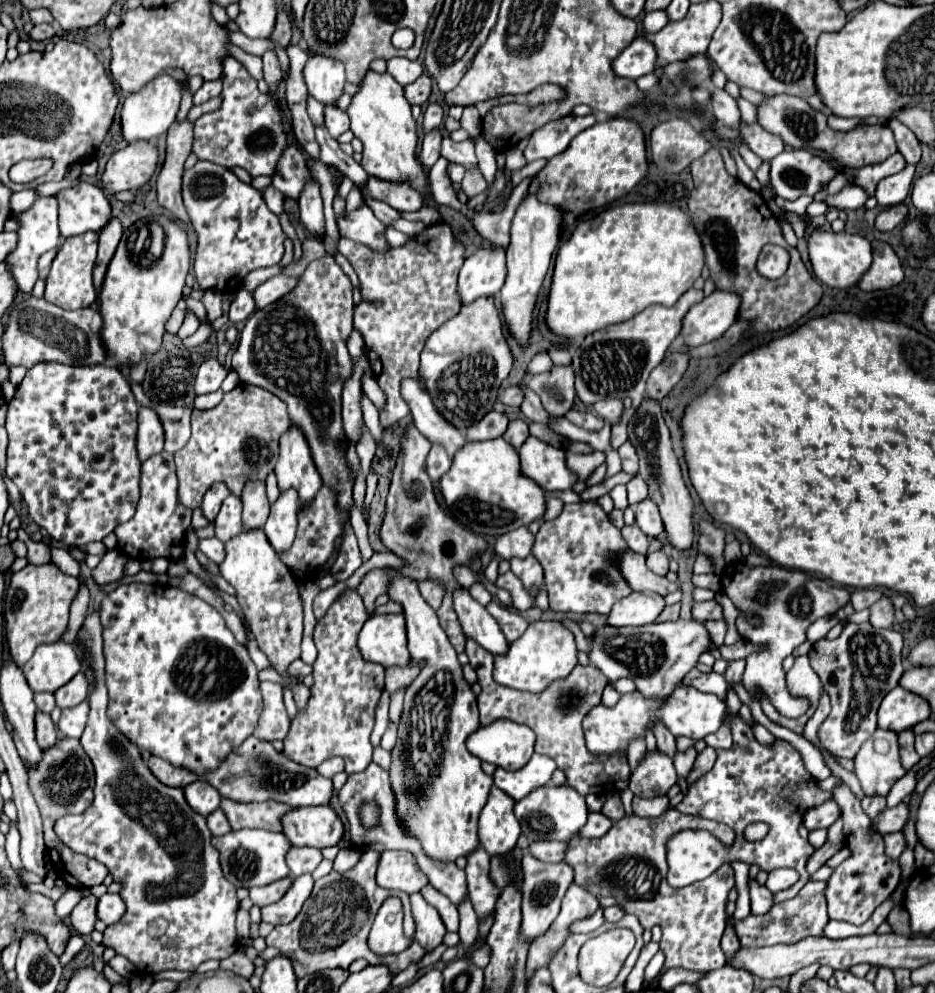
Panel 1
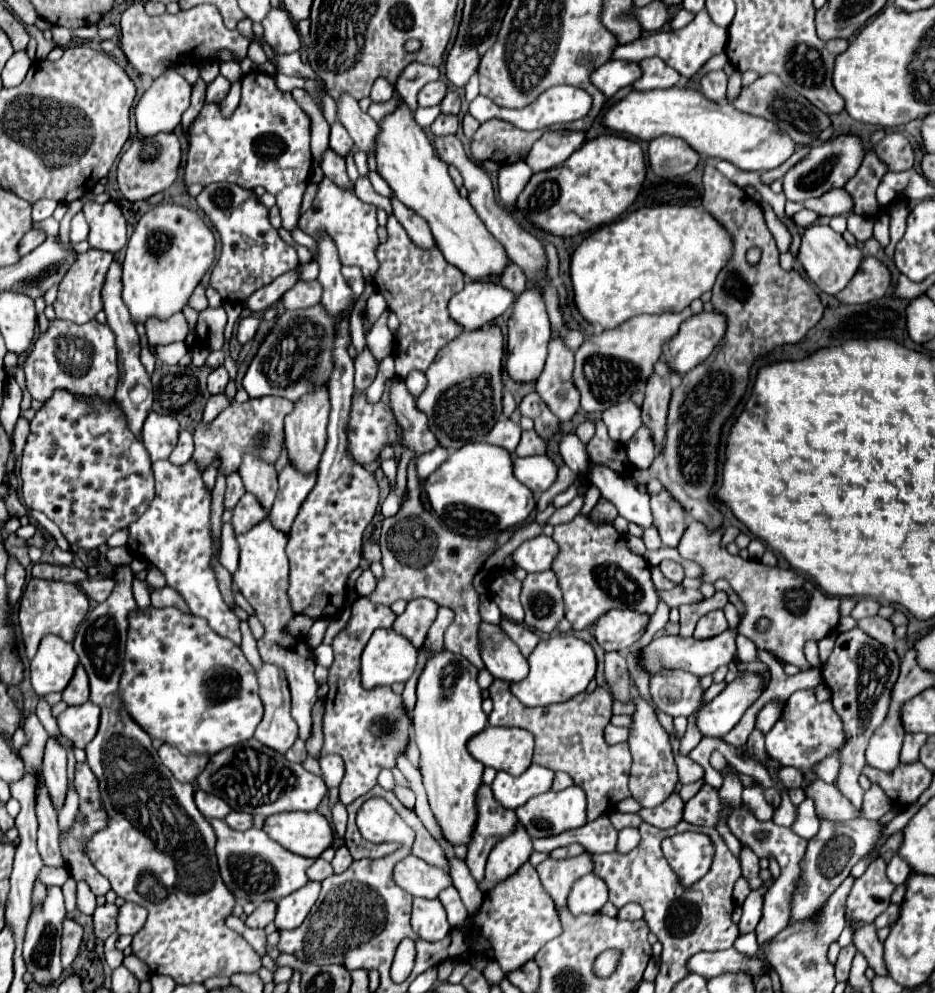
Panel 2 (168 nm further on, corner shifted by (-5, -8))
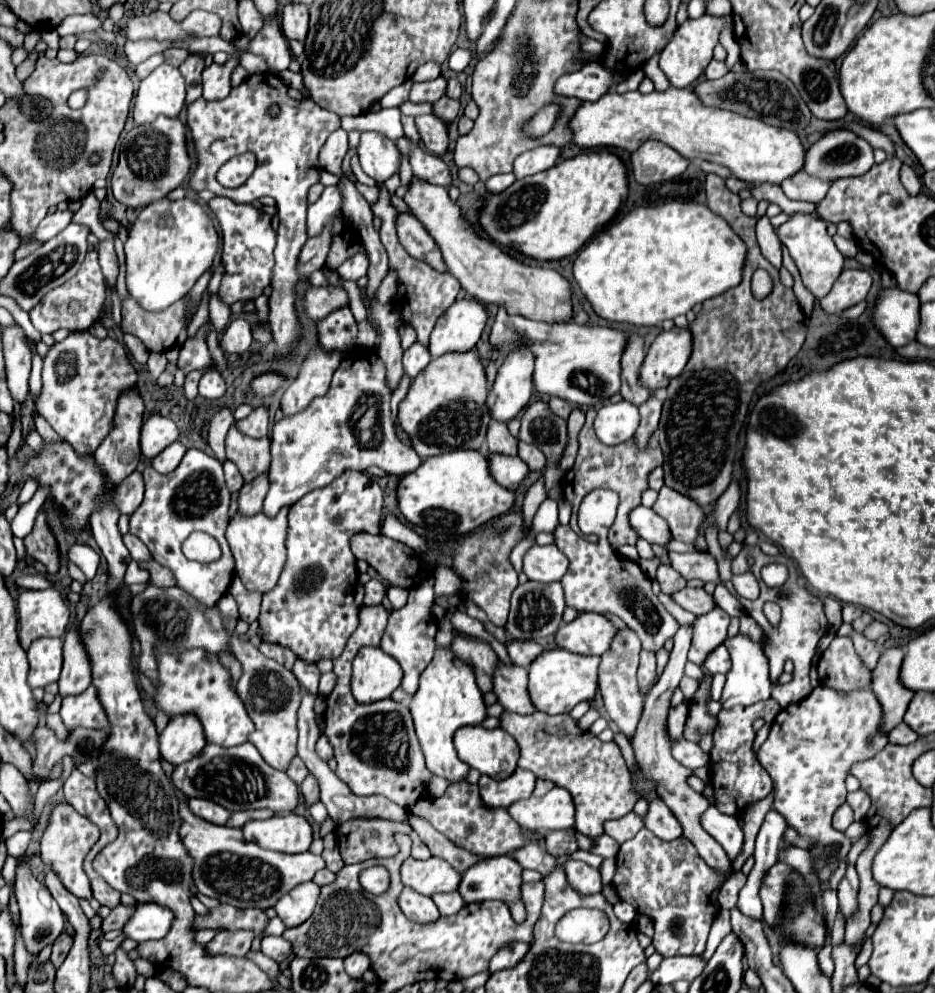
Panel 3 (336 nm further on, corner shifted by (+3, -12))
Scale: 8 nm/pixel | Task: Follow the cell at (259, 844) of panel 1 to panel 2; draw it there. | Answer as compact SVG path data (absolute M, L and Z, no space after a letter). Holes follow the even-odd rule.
M212 819L210 825L216 833L216 857L218 857L218 869L222 881L230 889L230 893L234 893L240 905L244 903L260 905L264 901L278 901L280 897L286 897L288 893L308 883L306 869L316 859L302 857L284 849L280 843L272 841L260 829L234 831L222 819Z

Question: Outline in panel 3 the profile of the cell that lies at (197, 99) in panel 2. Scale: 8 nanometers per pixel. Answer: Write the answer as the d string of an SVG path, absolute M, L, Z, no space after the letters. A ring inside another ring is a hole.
M188 55L188 59L180 65L180 73L186 81L186 91L188 91L186 107L202 97L202 71L204 71L204 59L196 55Z

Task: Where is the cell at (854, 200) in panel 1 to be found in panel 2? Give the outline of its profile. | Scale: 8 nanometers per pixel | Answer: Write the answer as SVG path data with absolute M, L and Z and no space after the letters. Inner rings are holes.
M830 189L822 197L804 201L806 209L816 211L820 217L834 217L852 211L852 199L844 189Z

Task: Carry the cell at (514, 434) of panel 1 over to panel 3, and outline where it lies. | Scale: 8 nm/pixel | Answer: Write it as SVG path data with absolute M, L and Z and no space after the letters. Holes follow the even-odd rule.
M518 441L518 457L528 463L530 471L540 471L546 465L546 457L536 449L536 445L528 445Z

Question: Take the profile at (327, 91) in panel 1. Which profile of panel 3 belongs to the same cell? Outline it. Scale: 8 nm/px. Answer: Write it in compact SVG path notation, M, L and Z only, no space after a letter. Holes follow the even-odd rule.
M364 131L360 135L358 159L362 169L378 183L384 183L400 167L400 153L396 145L376 131Z

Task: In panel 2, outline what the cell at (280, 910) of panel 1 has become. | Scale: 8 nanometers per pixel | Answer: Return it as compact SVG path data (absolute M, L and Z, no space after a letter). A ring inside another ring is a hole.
M308 881L302 889L296 889L294 893L282 897L278 901L276 909L276 919L274 923L278 929L296 929L302 925L306 915L310 913L312 905L316 903L320 893L320 883L318 881Z

